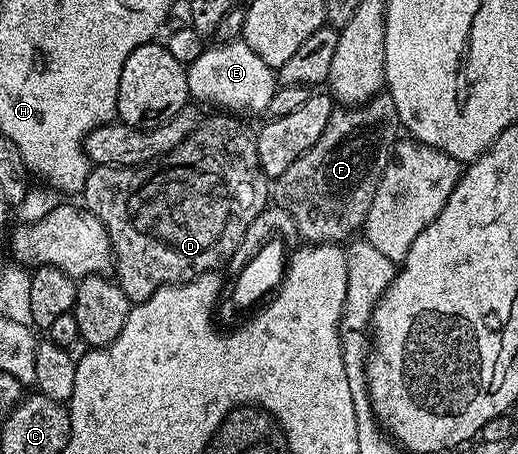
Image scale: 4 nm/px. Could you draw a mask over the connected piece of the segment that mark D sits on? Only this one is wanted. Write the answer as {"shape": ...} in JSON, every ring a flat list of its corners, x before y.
{"shape":[[231,115,219,116,223,117,211,117,208,121,207,118,200,120,199,125,189,135,189,139,185,139,181,143,181,147,169,151,158,161,151,161,148,165,97,165,87,176,87,182,81,194,82,204,107,228,108,239,111,241,111,249,114,253,113,277,121,287,121,291,125,291,125,295,132,303,149,299,159,289,163,289,167,285,184,285,186,281,194,281,203,273,209,273,226,266,233,251,237,251,237,243,241,243,241,235,245,235,249,223,253,223,253,219,257,219,257,215,262,209,268,208,269,178,263,174,263,169,259,165,254,136,243,130,243,125,239,122,242,120]]}

